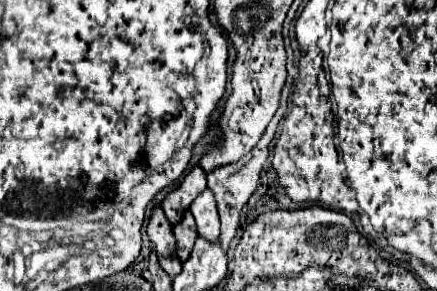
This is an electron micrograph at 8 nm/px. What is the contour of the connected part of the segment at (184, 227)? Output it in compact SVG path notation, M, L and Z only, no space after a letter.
M187 211L183 215L183 221L173 227L173 235L177 239L177 247L175 247L177 257L181 257L181 261L187 261L187 257L191 255L193 243L197 239L197 229L195 229L195 221L193 221L191 211Z

